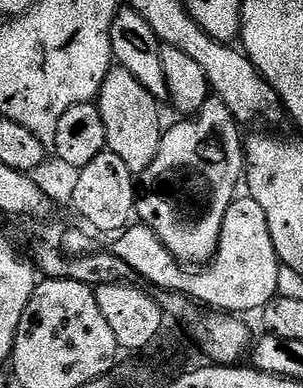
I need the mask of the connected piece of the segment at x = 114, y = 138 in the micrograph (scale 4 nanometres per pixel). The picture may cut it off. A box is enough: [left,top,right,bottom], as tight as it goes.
[95,65,163,176]

